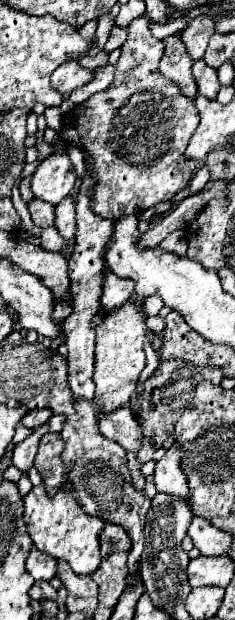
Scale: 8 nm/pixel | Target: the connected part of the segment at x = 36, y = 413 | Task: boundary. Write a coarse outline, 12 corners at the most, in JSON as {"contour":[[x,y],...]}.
{"contour":[[30,410],[22,424],[38,428],[52,418],[52,410]]}

